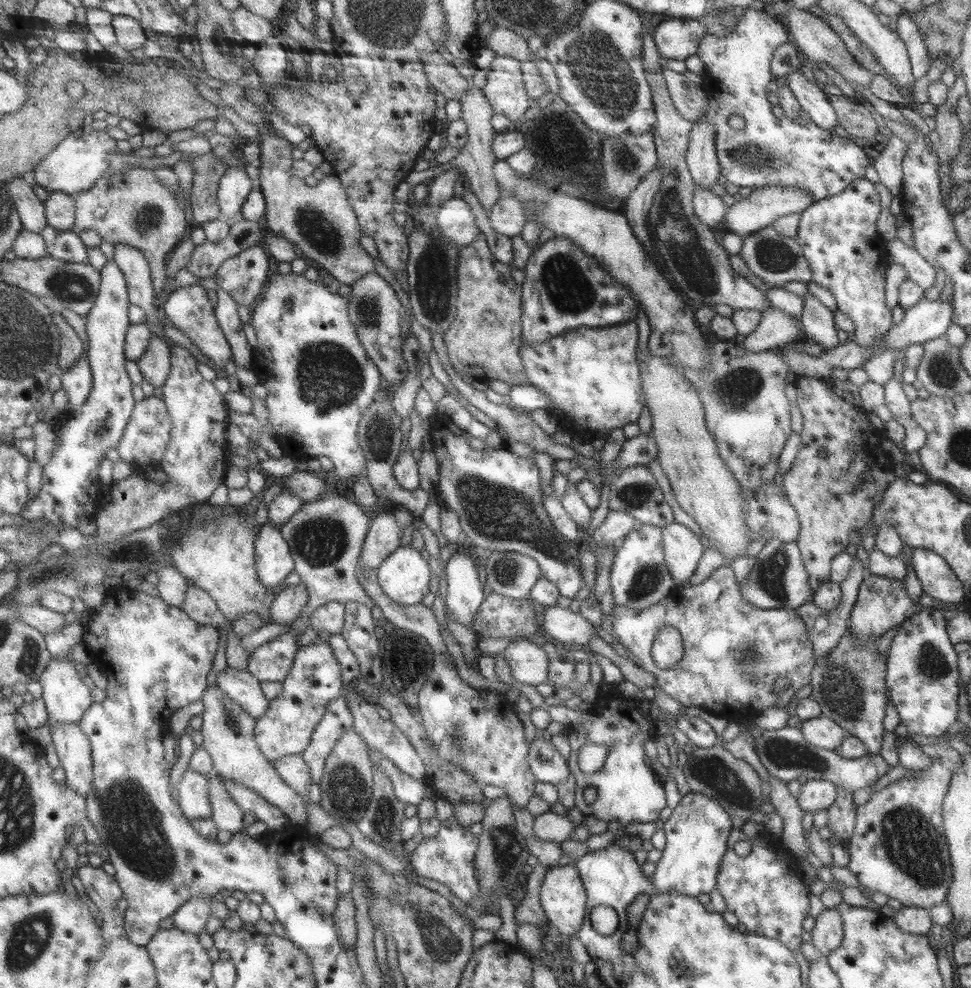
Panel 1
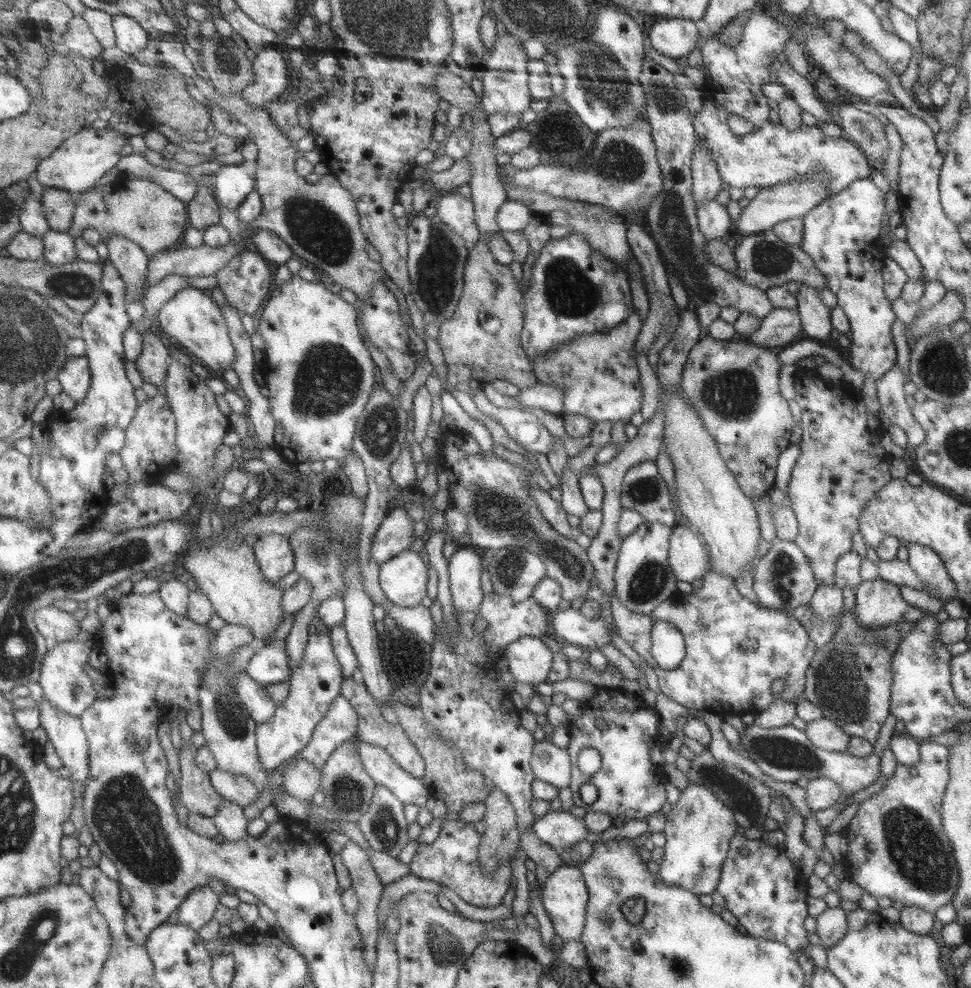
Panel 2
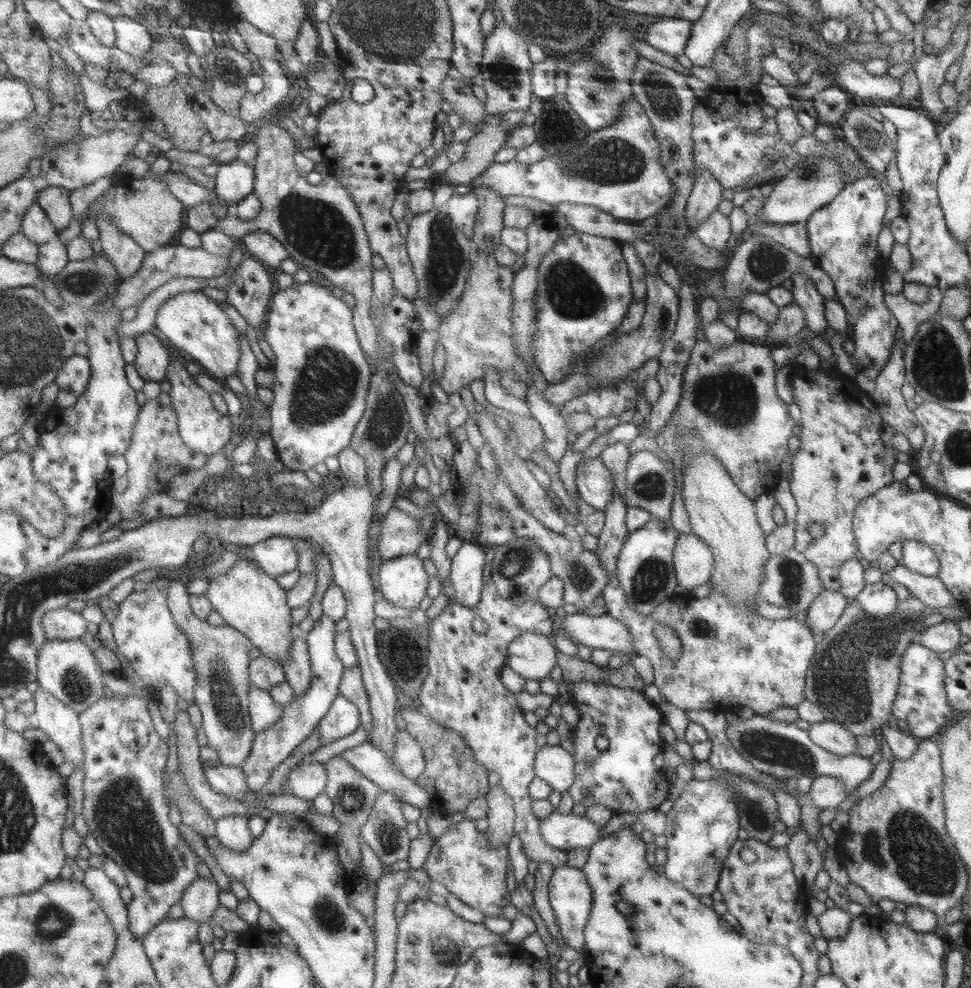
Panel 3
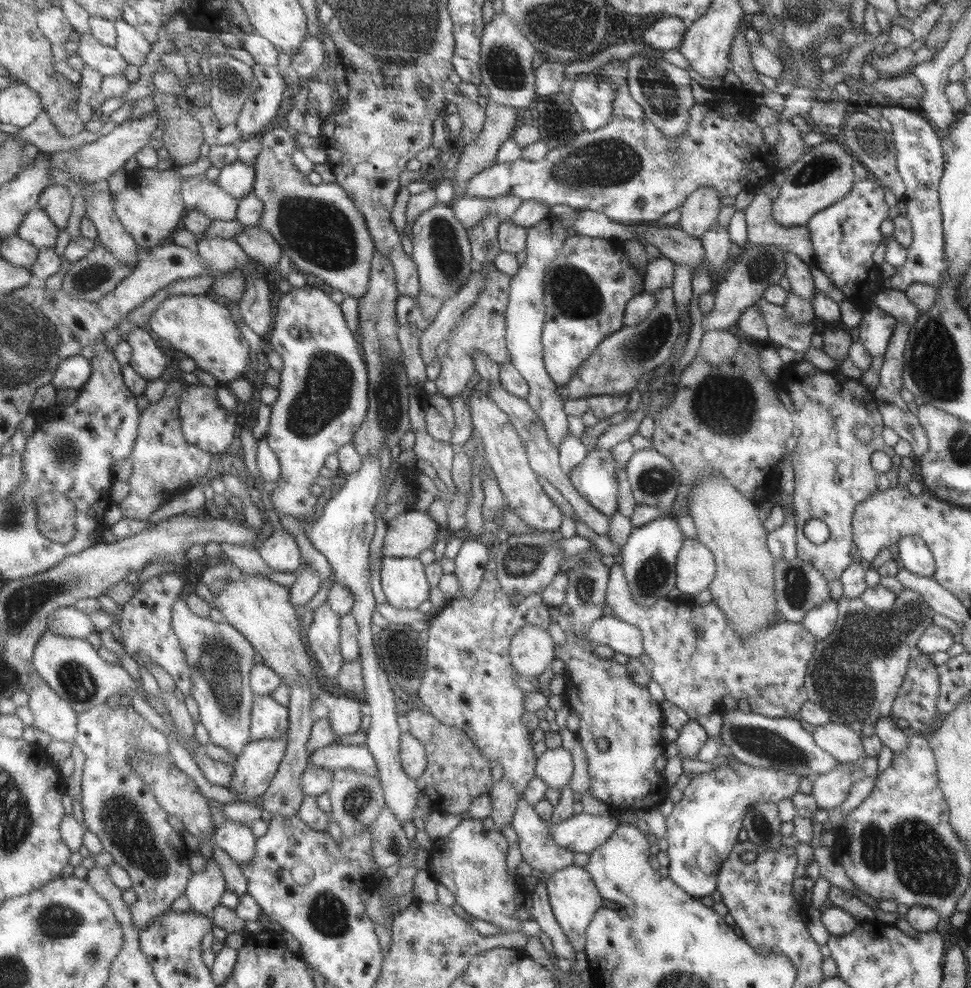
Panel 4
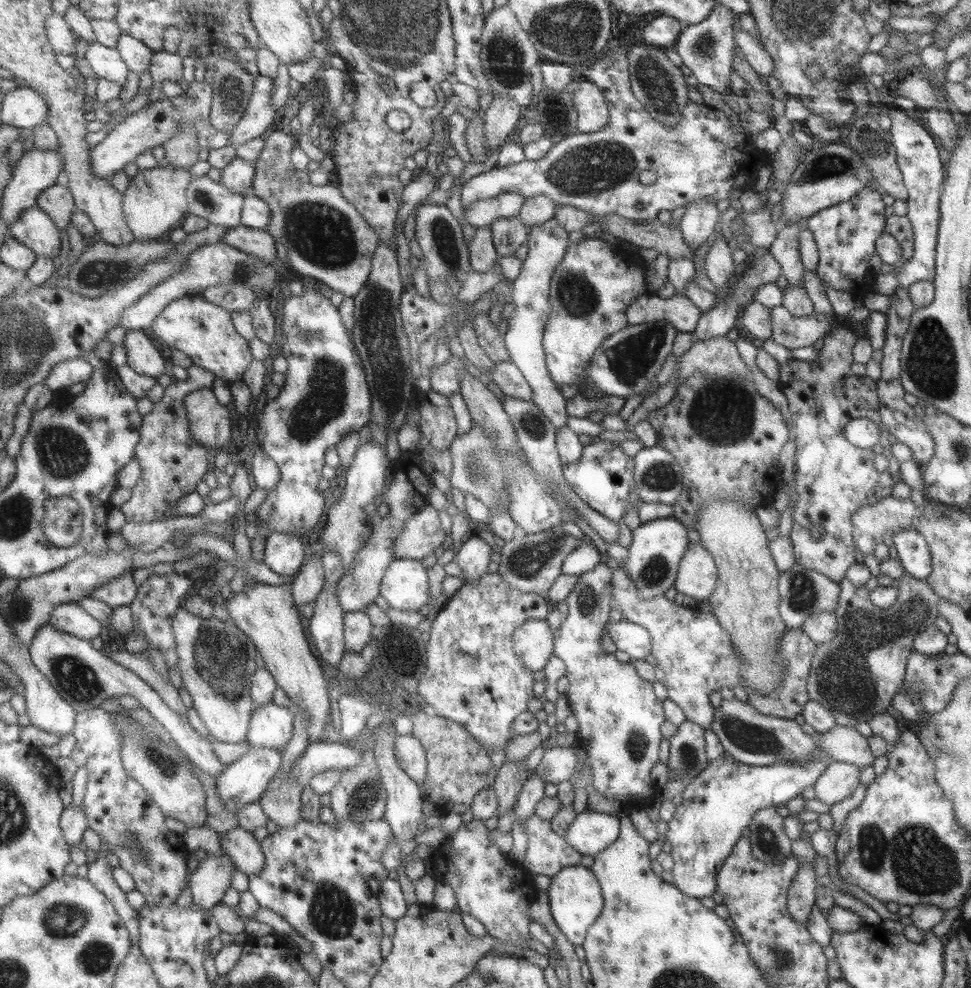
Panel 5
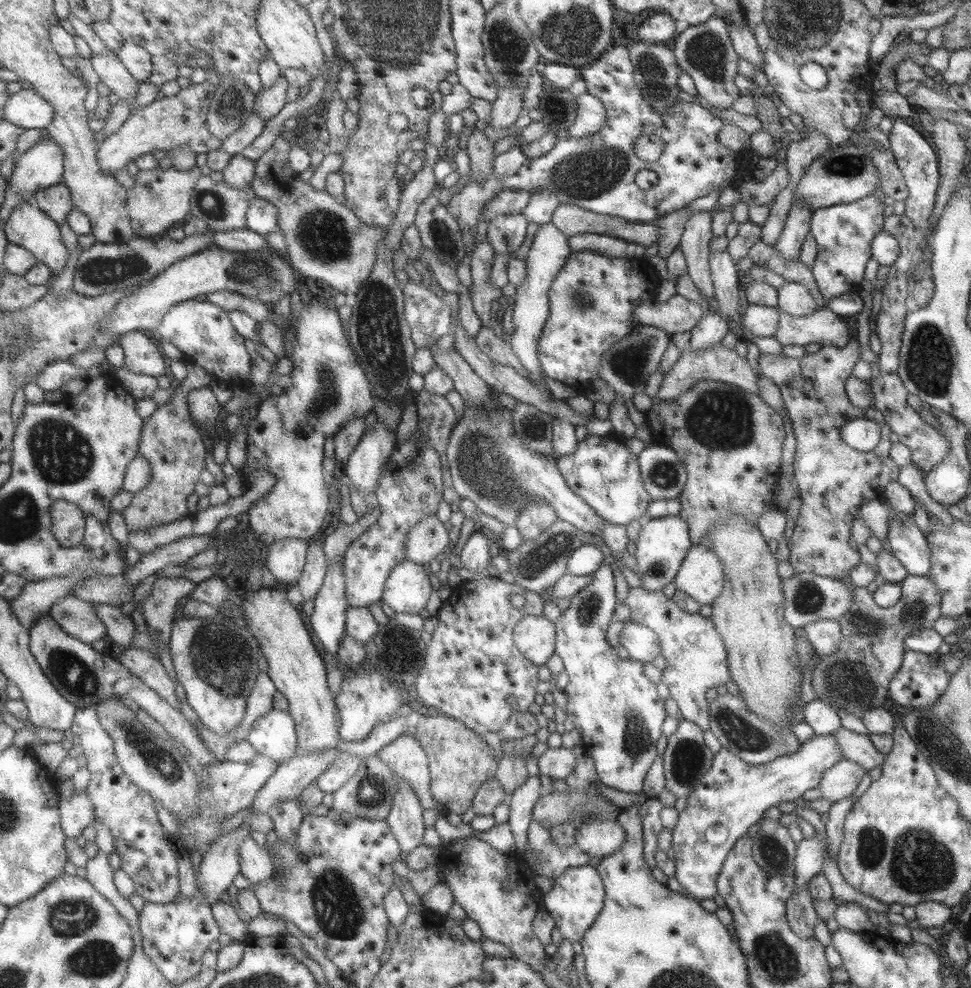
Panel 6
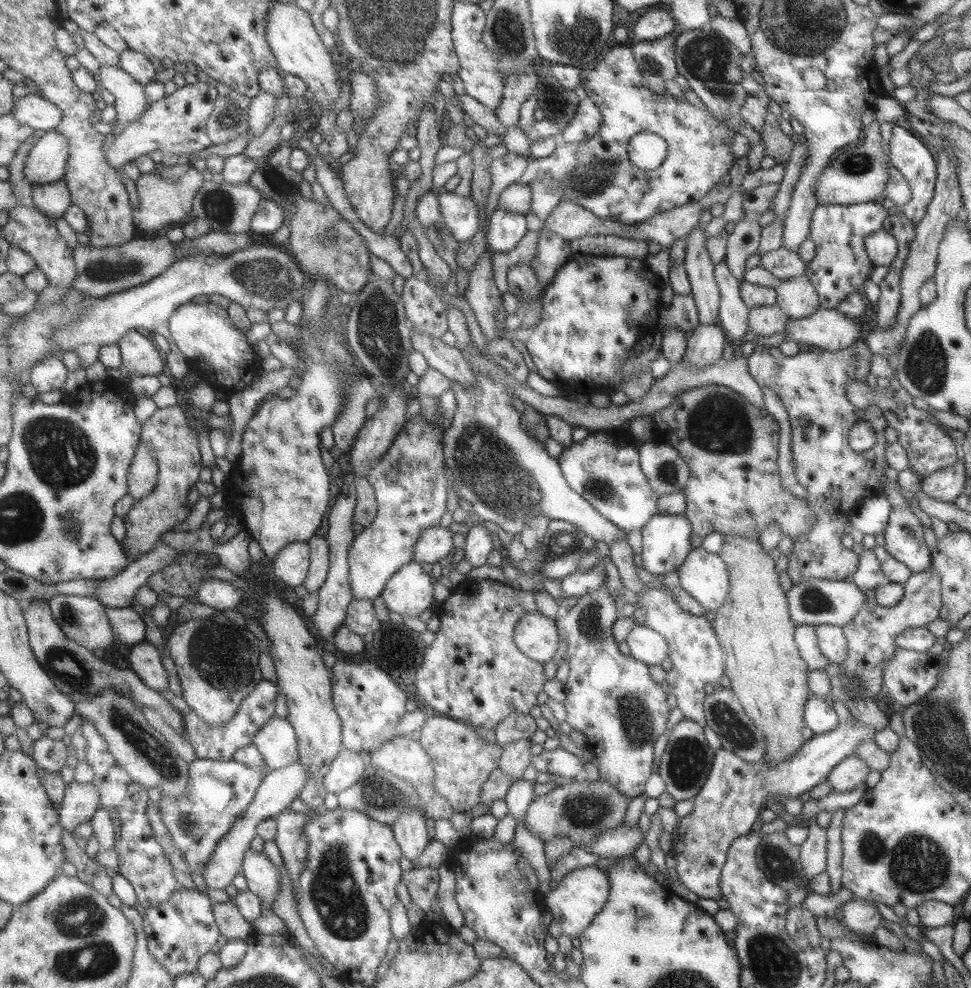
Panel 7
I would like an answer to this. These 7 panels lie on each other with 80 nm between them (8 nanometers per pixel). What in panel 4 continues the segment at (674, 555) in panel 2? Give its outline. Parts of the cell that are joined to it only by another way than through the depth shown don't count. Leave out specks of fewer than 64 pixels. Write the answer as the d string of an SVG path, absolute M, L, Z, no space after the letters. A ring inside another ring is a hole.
M684 538L675 563L675 587L681 599L690 601L695 594L707 589L713 581L715 568L711 551L697 539Z

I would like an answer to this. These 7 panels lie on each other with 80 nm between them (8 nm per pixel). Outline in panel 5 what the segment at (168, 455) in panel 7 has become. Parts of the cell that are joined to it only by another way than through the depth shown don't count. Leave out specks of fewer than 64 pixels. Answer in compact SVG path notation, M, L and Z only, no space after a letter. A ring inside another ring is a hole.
M200 366L190 369L189 375L189 380L169 385L163 400L144 416L142 437L136 448L136 458L143 465L143 478L133 488L131 500L120 508L126 521L143 523L166 518L181 498L197 490L209 470L209 450L192 433L186 398L196 390L211 388L217 377Z

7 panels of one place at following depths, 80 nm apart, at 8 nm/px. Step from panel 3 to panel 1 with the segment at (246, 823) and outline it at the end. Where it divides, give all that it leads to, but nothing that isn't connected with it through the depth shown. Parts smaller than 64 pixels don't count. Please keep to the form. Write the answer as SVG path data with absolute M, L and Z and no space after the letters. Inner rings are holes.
M220 775L210 776L211 800L214 808L212 818L219 830L227 830L231 834L244 832L246 812L227 792Z

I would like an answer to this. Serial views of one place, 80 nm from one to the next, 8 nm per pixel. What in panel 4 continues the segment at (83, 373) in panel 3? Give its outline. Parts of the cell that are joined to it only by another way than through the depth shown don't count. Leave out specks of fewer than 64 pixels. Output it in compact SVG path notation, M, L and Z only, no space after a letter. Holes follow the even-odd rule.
M82 354L69 357L59 365L52 386L55 389L73 388L77 392L82 392L93 373L94 367L91 360Z

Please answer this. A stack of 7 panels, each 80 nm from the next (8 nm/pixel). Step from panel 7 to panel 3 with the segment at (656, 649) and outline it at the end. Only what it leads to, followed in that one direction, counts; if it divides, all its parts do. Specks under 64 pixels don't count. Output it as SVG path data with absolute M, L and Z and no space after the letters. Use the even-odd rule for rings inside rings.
M606 613L601 616L565 614L557 623L565 630L567 638L578 641L584 647L603 648L612 654L634 656L631 634L627 632L627 626L623 626Z

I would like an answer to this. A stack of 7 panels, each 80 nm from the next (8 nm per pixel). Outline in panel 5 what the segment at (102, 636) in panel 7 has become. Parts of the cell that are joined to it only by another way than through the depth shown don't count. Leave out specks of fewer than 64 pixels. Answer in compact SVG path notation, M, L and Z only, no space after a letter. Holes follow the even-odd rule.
M78 602L57 606L51 616L50 624L62 632L85 641L99 637L104 628L103 624L93 615L88 614Z

